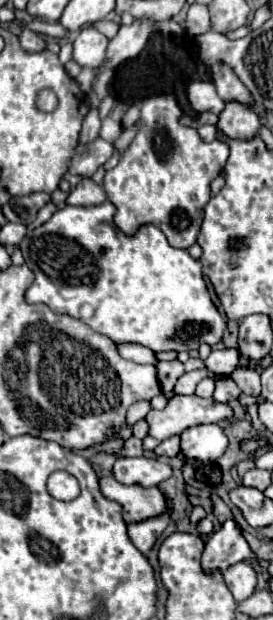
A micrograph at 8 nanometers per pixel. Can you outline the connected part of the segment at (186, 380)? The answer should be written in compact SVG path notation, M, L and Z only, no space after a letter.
M208 369L190 371L190 373L184 373L184 375L178 379L178 383L176 383L176 387L174 387L174 393L180 393L180 395L192 395L194 389L196 389L196 385L198 385L198 381L202 381L204 377L214 377L214 379L218 379L218 375L210 373Z

